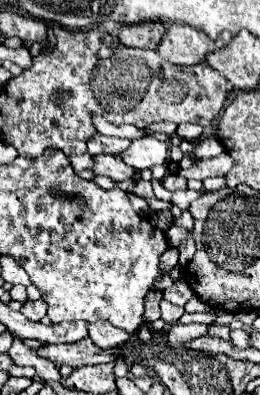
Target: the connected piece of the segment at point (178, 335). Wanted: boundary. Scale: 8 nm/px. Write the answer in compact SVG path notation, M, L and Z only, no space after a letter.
M173 324L171 332L169 332L169 342L175 344L189 344L191 340L205 336L207 334L207 324Z

